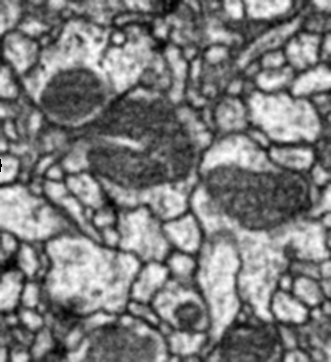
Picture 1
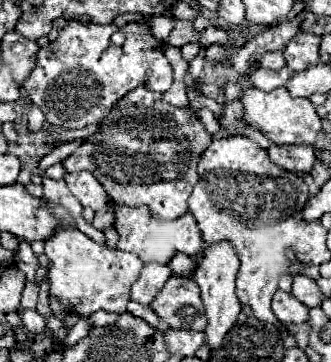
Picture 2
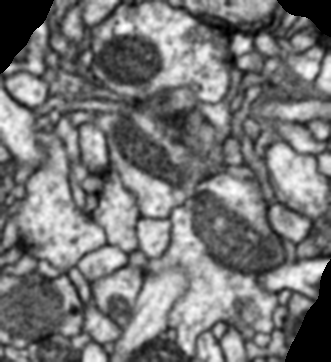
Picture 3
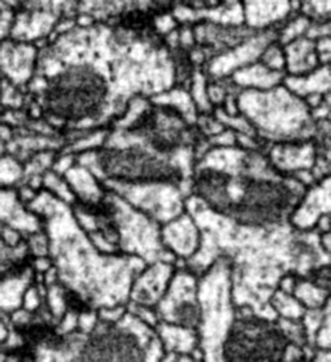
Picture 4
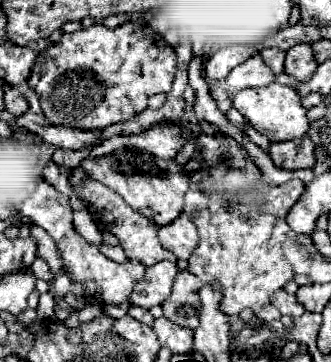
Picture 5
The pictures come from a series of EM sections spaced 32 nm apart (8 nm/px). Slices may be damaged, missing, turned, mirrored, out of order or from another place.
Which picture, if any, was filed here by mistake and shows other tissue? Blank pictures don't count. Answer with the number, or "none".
none

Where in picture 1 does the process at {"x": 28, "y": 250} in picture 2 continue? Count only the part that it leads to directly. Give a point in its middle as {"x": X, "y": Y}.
{"x": 27, "y": 259}

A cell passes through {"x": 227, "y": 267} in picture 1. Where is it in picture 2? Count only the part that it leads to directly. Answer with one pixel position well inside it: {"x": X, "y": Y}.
{"x": 216, "y": 276}

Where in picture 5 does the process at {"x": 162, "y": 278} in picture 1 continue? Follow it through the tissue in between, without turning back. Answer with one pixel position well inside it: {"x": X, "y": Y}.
{"x": 152, "y": 290}

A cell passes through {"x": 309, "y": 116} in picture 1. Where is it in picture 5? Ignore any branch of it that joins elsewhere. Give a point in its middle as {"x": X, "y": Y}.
{"x": 276, "y": 111}

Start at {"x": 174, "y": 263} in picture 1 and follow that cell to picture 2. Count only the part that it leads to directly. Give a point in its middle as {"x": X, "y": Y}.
{"x": 182, "y": 265}

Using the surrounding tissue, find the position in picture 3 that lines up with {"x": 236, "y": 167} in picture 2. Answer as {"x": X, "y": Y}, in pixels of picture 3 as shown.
{"x": 234, "y": 204}

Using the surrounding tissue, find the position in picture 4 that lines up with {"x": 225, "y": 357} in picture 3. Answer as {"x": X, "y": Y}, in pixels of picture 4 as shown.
{"x": 305, "y": 304}

